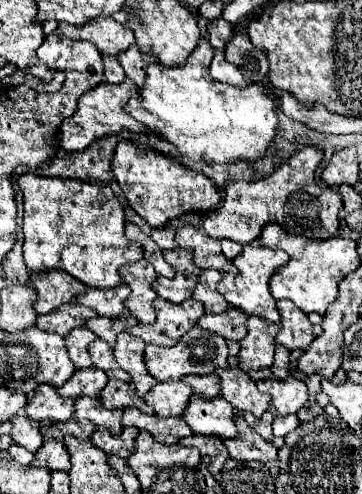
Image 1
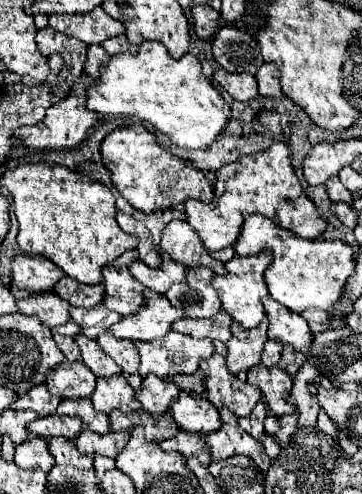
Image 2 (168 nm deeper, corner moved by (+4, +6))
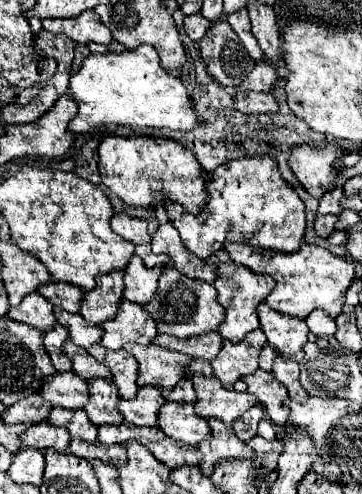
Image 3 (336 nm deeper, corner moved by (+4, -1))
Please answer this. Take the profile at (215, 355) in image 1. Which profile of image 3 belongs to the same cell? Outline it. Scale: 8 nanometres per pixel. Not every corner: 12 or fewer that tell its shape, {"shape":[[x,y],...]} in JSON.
{"shape":[[138,344],[138,386],[172,388],[184,378],[184,354]]}

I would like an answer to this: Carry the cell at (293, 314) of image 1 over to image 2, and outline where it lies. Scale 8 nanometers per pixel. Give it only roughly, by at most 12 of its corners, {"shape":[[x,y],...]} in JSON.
{"shape":[[262,301],[268,337],[308,351],[312,333],[306,319],[288,307]]}

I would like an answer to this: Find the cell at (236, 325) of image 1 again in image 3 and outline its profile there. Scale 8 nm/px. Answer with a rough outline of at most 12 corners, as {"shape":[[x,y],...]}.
{"shape":[[218,332],[186,340],[158,334],[152,344],[210,362],[220,352]]}

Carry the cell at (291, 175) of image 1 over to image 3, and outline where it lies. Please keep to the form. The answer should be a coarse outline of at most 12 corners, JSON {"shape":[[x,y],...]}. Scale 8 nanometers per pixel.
{"shape":[[272,156],[212,172],[190,214],[164,204],[188,252],[226,240],[296,252],[304,204]]}

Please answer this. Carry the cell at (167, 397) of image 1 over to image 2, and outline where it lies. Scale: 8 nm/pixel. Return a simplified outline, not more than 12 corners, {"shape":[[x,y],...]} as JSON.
{"shape":[[148,375],[136,399],[148,413],[166,413],[180,389]]}

